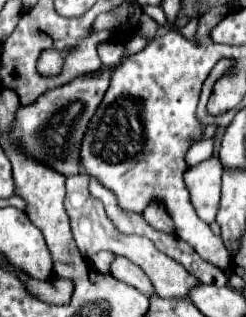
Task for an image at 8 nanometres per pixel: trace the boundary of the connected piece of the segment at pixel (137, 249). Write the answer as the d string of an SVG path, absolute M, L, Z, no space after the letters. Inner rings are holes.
M85 173L79 175L71 175L67 177L67 197L65 197L65 209L67 215L71 219L71 229L73 229L73 239L79 251L83 256L89 257L98 251L107 250L117 255L123 255L127 259L131 259L135 265L139 265L143 269L143 273L149 277L149 281L155 287L155 293L159 297L187 297L189 289L195 287L199 281L187 273L179 263L175 263L171 257L167 257L165 253L157 251L155 245L139 235L123 235L117 231L117 227L111 223L111 219L107 219L107 213L103 211L103 203L99 203L99 199L95 199L89 193L89 177Z

